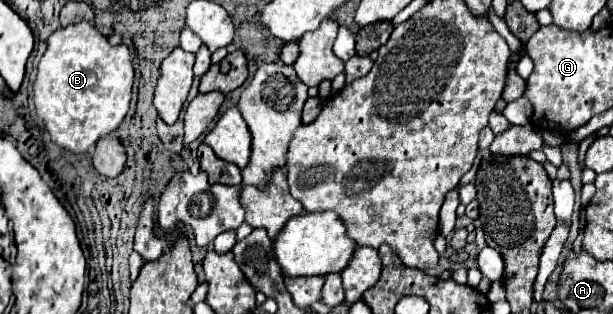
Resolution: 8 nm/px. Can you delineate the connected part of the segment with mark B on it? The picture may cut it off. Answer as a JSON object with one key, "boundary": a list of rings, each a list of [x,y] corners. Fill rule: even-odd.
{"boundary":[[[79,22],[57,28],[49,36],[33,82],[33,102],[37,116],[45,122],[57,146],[73,154],[87,154],[99,138],[119,128],[129,110],[131,88],[133,64],[129,48],[123,44],[111,46],[91,22]]]}

